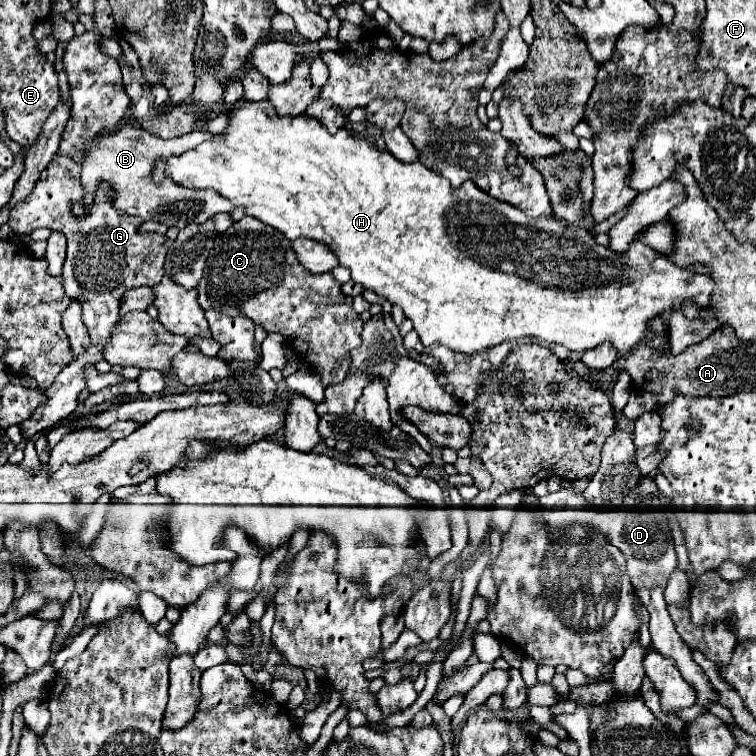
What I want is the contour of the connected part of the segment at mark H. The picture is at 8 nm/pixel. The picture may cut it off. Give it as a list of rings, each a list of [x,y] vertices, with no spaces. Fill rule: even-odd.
[[[268,100],[244,102],[244,104],[228,110],[228,116],[230,116],[230,122],[224,128],[220,140],[202,142],[194,150],[188,150],[180,156],[170,156],[166,160],[166,164],[164,162],[156,164],[156,168],[152,170],[154,184],[164,182],[166,178],[172,178],[176,184],[180,184],[184,188],[198,188],[198,190],[210,188],[210,190],[218,192],[220,196],[228,198],[234,206],[242,206],[248,216],[254,216],[254,218],[262,220],[264,224],[284,232],[288,236],[288,240],[296,240],[296,238],[304,236],[304,238],[328,244],[330,250],[336,252],[340,266],[350,268],[354,282],[362,284],[366,290],[376,292],[378,296],[384,296],[390,304],[396,304],[404,310],[406,318],[410,318],[414,322],[414,330],[418,332],[420,342],[424,346],[440,342],[440,344],[444,344],[456,352],[474,354],[474,352],[486,350],[490,346],[502,344],[506,340],[516,340],[522,336],[534,336],[538,340],[550,340],[550,342],[562,344],[568,350],[576,350],[576,352],[586,352],[590,348],[596,348],[604,340],[608,340],[618,350],[618,354],[626,354],[646,338],[646,334],[648,334],[646,322],[650,318],[654,318],[656,314],[668,314],[676,308],[676,304],[682,304],[684,300],[694,300],[700,306],[708,306],[710,292],[714,286],[708,276],[694,274],[694,272],[688,272],[684,268],[678,268],[668,258],[658,256],[656,250],[652,250],[650,246],[646,246],[642,242],[634,242],[634,244],[630,244],[628,252],[616,254],[608,246],[596,244],[594,236],[590,236],[580,226],[568,224],[560,218],[552,218],[552,220],[546,216],[526,218],[526,214],[522,210],[518,210],[506,202],[494,200],[492,196],[488,196],[486,192],[476,188],[476,184],[472,184],[472,180],[464,182],[458,188],[452,188],[448,184],[448,180],[444,180],[444,176],[430,172],[428,168],[424,168],[424,164],[400,162],[390,152],[378,152],[364,138],[348,136],[348,132],[344,128],[336,134],[330,134],[316,118],[310,118],[310,116],[278,116],[274,106]]]

